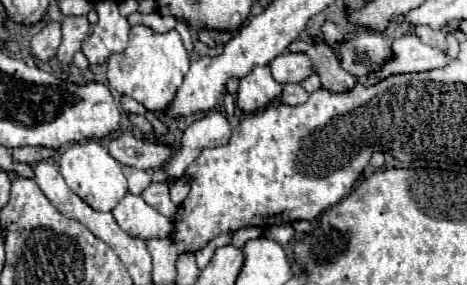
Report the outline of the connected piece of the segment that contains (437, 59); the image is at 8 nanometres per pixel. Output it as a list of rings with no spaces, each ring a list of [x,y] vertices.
[[[412,33],[404,35],[400,39],[394,39],[392,47],[394,47],[394,59],[390,59],[390,63],[386,63],[386,67],[382,67],[382,71],[378,71],[378,75],[370,75],[370,79],[358,79],[358,83],[368,87],[368,85],[376,85],[382,79],[396,75],[396,73],[432,71],[438,67],[446,67],[450,63],[450,57],[444,51],[424,45]]]

